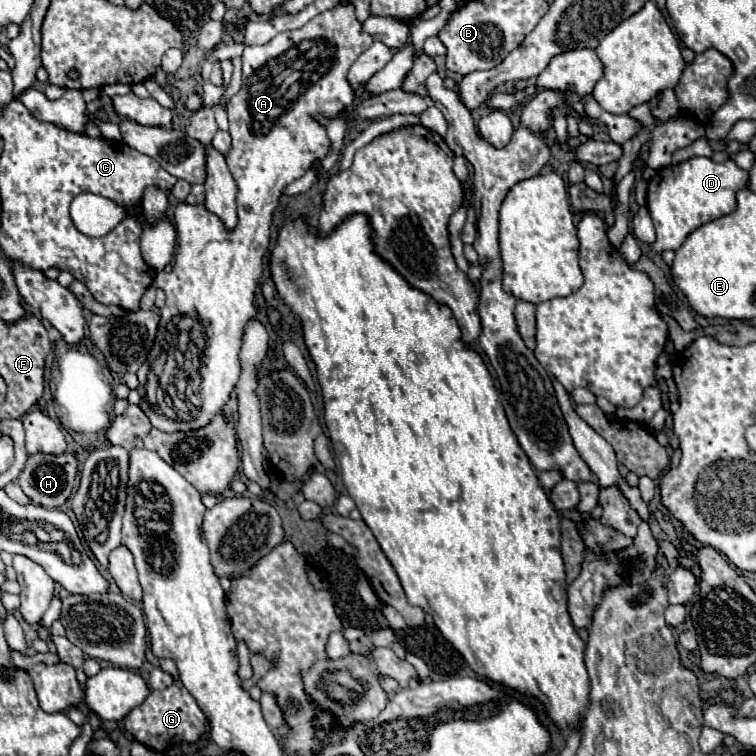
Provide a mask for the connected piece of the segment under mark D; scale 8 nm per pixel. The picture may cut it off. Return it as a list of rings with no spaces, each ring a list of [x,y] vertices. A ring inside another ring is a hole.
[[[692,157],[656,171],[656,175],[648,181],[646,195],[646,205],[656,229],[656,241],[650,249],[658,255],[666,249],[676,251],[696,227],[732,213],[736,209],[736,191],[746,185],[748,173],[742,171],[732,159],[714,163],[708,157]]]

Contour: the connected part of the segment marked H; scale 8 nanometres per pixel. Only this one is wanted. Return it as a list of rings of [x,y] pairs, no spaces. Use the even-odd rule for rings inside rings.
[[[36,453],[36,455],[28,455],[28,461],[22,473],[18,475],[16,483],[22,487],[22,491],[34,505],[40,505],[46,509],[58,509],[76,491],[76,473],[78,473],[78,461],[72,453],[62,453],[62,455]]]

